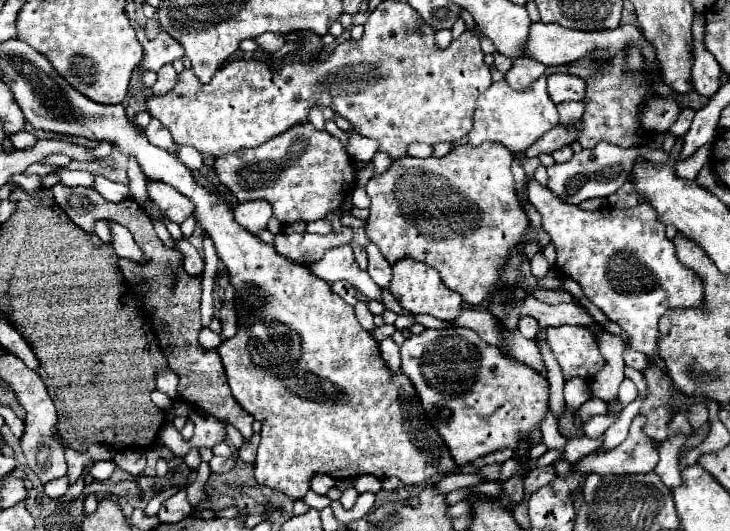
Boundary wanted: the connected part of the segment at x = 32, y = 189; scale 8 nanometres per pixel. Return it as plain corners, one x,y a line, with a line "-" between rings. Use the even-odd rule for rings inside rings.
14,175
12,176
12,183
18,183
18,185
22,186
28,194
31,196
35,196
38,193
38,188
42,182
42,178
38,175

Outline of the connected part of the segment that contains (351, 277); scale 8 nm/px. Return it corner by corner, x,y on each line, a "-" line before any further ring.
352,246
330,248
324,252
322,258
318,258
314,262
304,262
304,264
306,264
306,268
310,268
310,272
314,272
318,278
326,280
328,284
346,280
369,300
375,300
382,306
386,306
382,300
381,288
374,281
367,281
369,275
358,268

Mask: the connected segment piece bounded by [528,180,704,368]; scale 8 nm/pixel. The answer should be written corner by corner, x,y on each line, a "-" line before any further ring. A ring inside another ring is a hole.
536,180
528,182
528,200
542,214
542,226
552,236
556,246
556,268
564,276
580,284
582,294
596,304
610,320
630,334
630,346
644,352
658,366
664,368
664,360
658,356
658,320
670,308
704,308
704,284
688,266
680,264
676,258
676,248
664,232
664,224
658,222
650,204
640,204
636,208
614,208
604,206
594,212
584,212
574,204
560,202
556,194
540,186

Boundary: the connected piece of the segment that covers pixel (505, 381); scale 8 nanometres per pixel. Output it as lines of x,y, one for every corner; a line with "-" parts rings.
444,328
430,330
408,338
402,344
402,372
410,378
426,416
438,430
440,438
446,442
446,448
454,456
454,464
462,466
474,462
478,456
490,454
500,448
516,448
518,440
528,436
532,444
542,442
540,426
546,414
546,402
550,396
550,384
546,378
536,374
526,364
516,358
506,358
492,344
486,344
474,330
468,328

